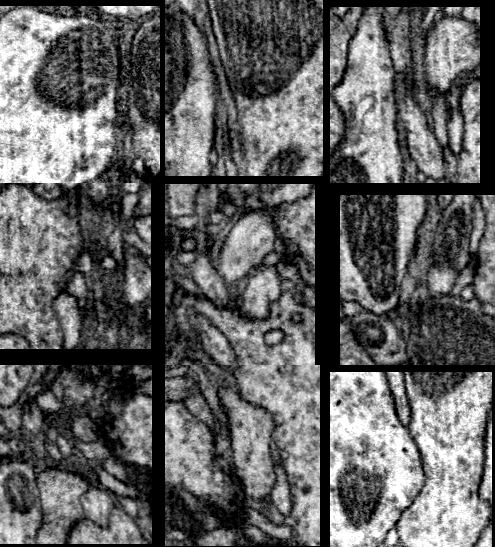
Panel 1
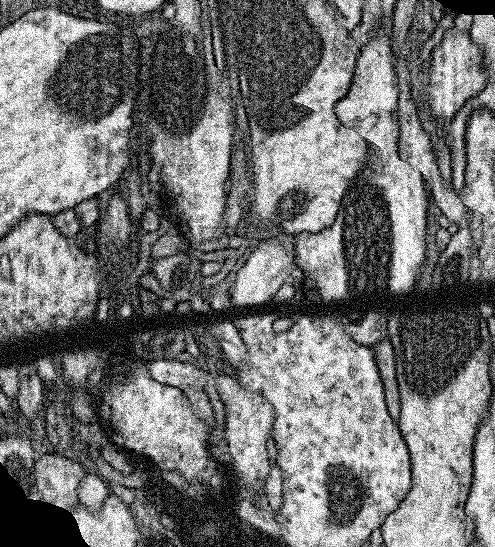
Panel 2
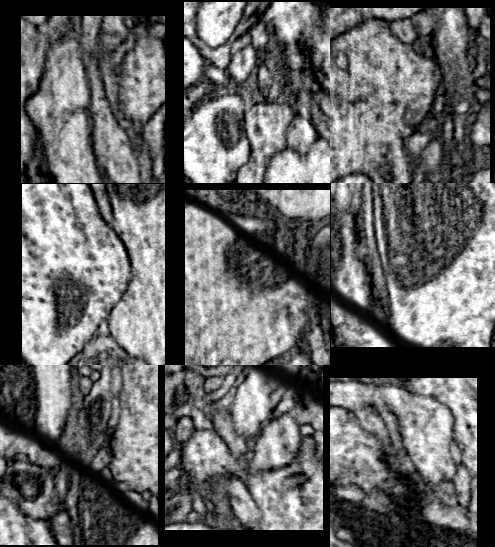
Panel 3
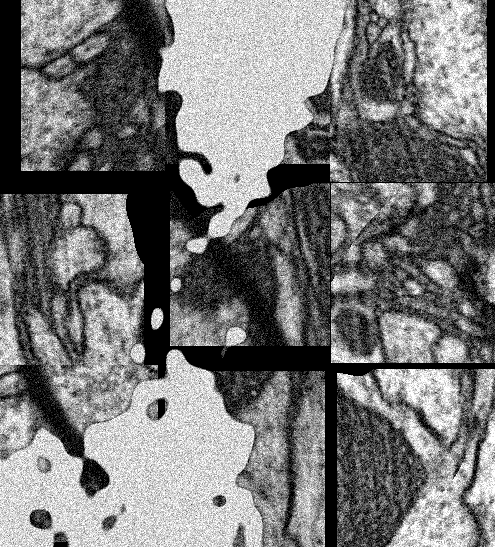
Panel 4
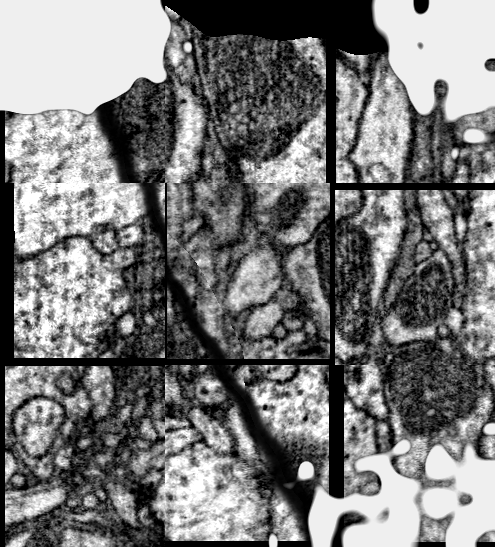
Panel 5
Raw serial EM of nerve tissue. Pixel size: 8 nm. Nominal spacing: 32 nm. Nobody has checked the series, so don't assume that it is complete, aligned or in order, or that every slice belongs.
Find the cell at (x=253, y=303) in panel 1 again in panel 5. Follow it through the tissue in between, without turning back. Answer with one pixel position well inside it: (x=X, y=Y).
(x=264, y=319)

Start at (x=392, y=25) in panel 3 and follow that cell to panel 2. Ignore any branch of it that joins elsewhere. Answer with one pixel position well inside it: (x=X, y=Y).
(x=67, y=223)

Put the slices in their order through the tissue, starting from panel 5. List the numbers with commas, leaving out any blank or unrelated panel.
5, 4, 1, 2, 3

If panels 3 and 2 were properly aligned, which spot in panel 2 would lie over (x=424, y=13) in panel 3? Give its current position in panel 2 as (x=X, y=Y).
(x=87, y=202)

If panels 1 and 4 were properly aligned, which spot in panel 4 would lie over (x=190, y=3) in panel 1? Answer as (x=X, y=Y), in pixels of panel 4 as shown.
(x=276, y=235)

